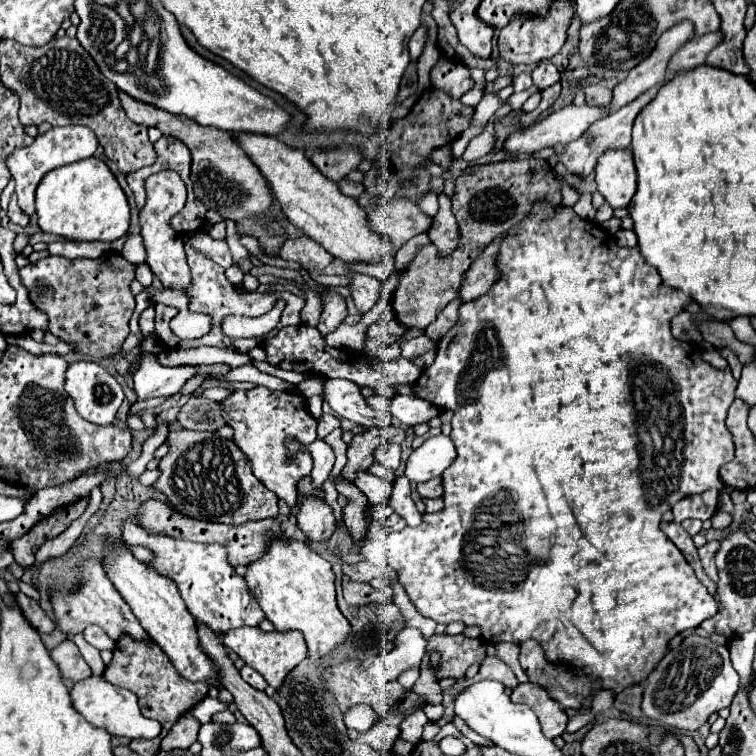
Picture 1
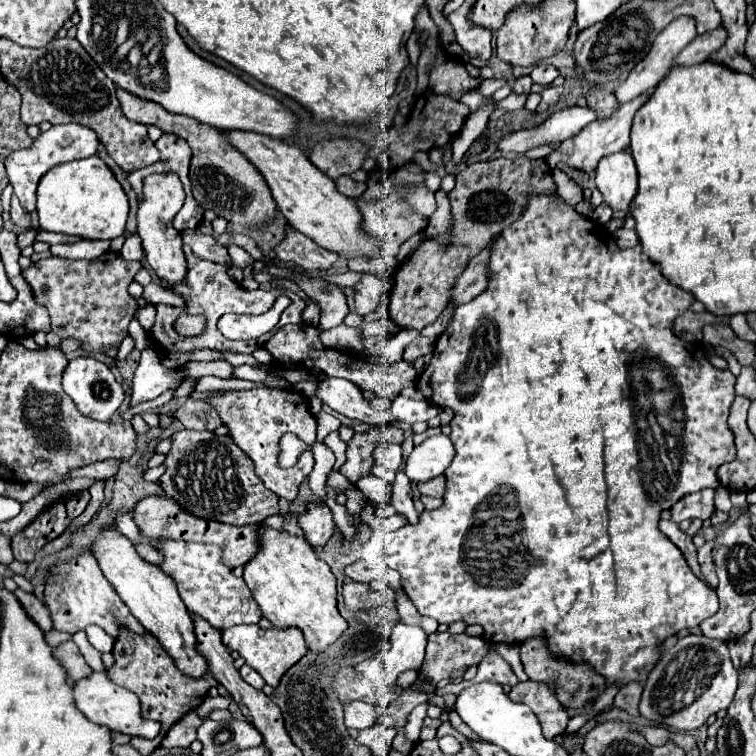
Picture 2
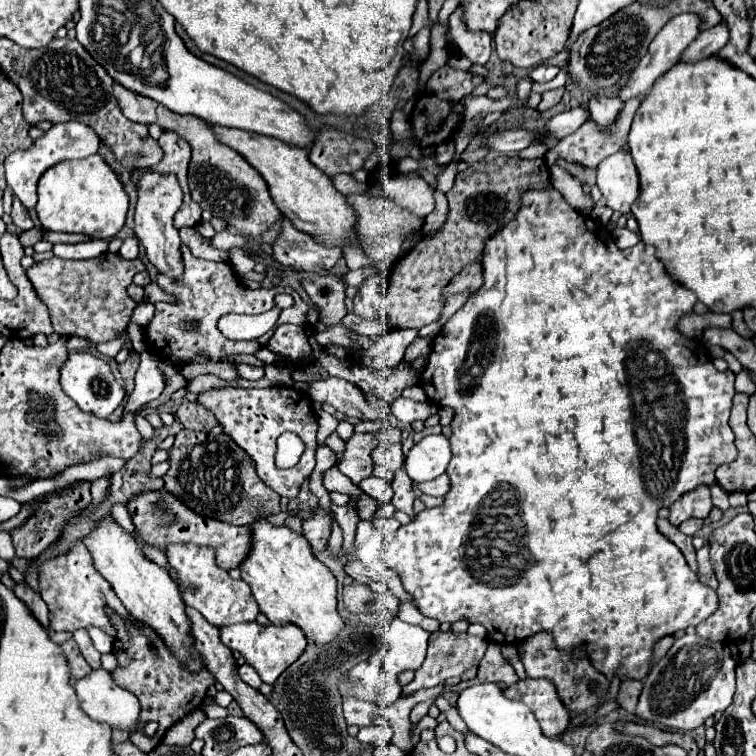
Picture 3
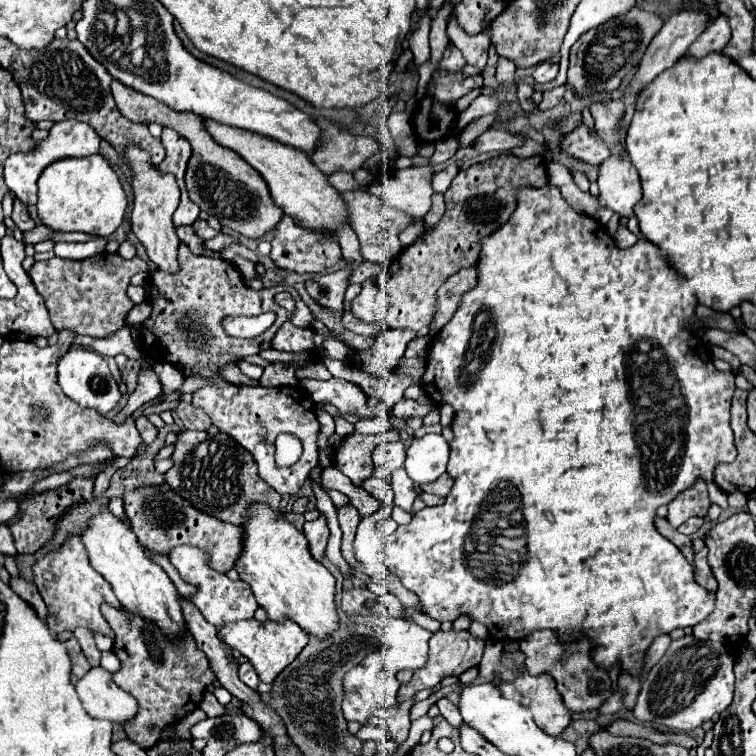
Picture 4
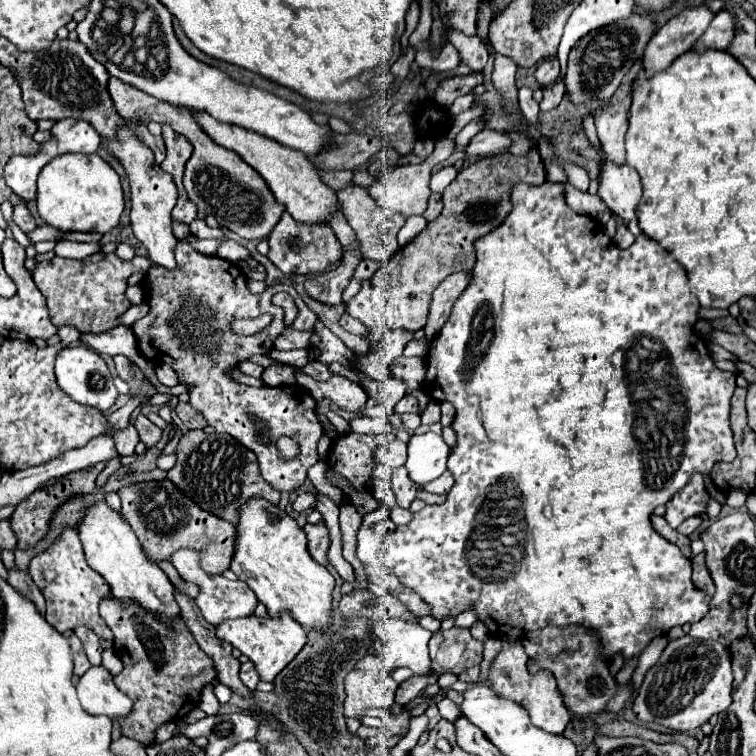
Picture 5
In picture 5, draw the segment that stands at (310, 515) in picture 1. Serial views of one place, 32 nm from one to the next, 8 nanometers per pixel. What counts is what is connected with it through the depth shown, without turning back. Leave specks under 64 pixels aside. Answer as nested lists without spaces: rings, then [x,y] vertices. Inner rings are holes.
[[[316,522],[316,524],[306,524],[304,526],[304,532],[308,536],[308,550],[312,554],[312,558],[316,562],[320,562],[322,566],[328,564],[328,544],[330,544],[330,538],[328,538],[328,528],[324,522]]]

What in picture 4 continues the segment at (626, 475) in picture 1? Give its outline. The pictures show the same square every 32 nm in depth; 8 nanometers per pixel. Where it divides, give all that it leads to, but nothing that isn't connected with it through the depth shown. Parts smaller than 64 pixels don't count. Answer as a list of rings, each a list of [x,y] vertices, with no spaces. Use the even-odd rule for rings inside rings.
[[[556,186],[520,188],[512,220],[482,240],[478,272],[478,286],[464,294],[452,320],[434,336],[428,366],[422,376],[426,396],[434,404],[450,404],[456,410],[448,462],[448,474],[452,476],[454,486],[442,506],[424,508],[414,514],[410,524],[398,526],[384,548],[384,564],[402,580],[406,590],[418,596],[420,610],[438,622],[454,622],[458,616],[466,614],[484,624],[488,628],[488,638],[498,642],[520,642],[524,636],[544,628],[554,630],[564,644],[588,638],[592,640],[594,664],[608,672],[618,662],[620,672],[640,676],[644,656],[654,638],[670,634],[676,628],[696,626],[714,610],[714,592],[696,584],[692,566],[668,538],[656,532],[654,518],[658,506],[670,504],[698,478],[712,482],[714,468],[720,462],[732,462],[736,458],[734,434],[728,422],[730,400],[736,390],[734,372],[716,370],[706,346],[684,330],[684,324],[694,318],[698,300],[692,288],[684,284],[684,278],[662,260],[660,250],[644,238],[632,248],[620,250],[604,226],[590,216],[574,212]],[[428,384],[436,390],[428,390]]]

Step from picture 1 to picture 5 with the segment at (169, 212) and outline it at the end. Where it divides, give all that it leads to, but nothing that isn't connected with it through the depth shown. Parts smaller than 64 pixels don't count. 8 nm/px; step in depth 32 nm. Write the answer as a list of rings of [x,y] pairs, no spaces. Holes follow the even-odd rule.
[[[126,120],[126,126],[122,126],[118,132],[118,140],[108,140],[108,138],[102,138],[102,140],[108,144],[110,150],[114,150],[116,158],[120,160],[122,168],[128,174],[128,182],[132,188],[130,224],[132,224],[136,238],[146,246],[148,256],[154,264],[174,270],[176,268],[174,248],[178,244],[178,238],[172,232],[172,208],[176,206],[176,200],[178,200],[178,188],[176,188],[172,176],[154,162],[154,154],[144,144],[140,144],[138,138],[134,136],[132,128],[136,124],[140,124],[140,122]]]

